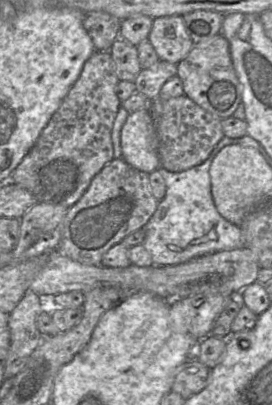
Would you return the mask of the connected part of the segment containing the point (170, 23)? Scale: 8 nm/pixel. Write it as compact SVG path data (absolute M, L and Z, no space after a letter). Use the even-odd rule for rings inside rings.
M164 16L153 19L148 40L162 61L177 64L193 47L182 16Z

